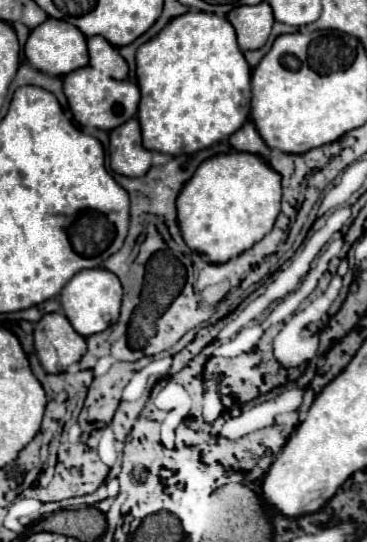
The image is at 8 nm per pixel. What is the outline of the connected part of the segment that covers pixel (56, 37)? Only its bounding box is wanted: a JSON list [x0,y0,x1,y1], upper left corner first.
[24,18,89,76]

